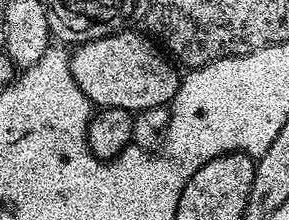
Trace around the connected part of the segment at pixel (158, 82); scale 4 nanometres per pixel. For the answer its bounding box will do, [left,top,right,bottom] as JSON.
[71,29,182,113]

